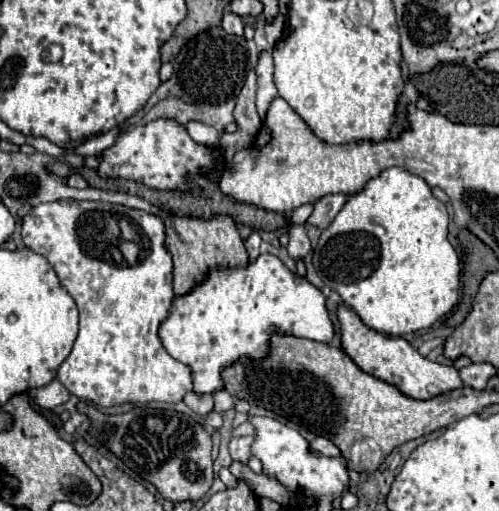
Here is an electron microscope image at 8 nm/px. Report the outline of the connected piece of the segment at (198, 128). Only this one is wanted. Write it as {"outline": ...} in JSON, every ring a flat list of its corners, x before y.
{"outline":[[188,122,188,134,192,136,194,142,206,146,206,148,216,148,216,142,220,138,220,134,212,128,212,126,206,126,202,122]]}

